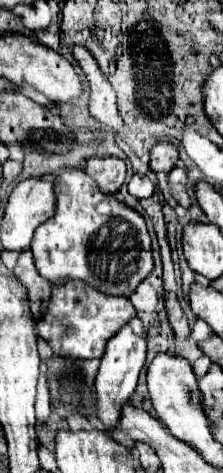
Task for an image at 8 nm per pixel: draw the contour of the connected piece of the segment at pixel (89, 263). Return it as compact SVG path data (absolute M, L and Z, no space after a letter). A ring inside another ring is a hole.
M65 169L55 179L55 197L55 215L35 229L35 237L31 243L39 273L49 283L81 279L103 293L129 297L135 287L153 271L151 237L137 237L147 235L145 219L125 203L117 201L113 195L101 193L95 181L91 181L87 173L77 169ZM103 225L109 225L107 241L95 241Z

